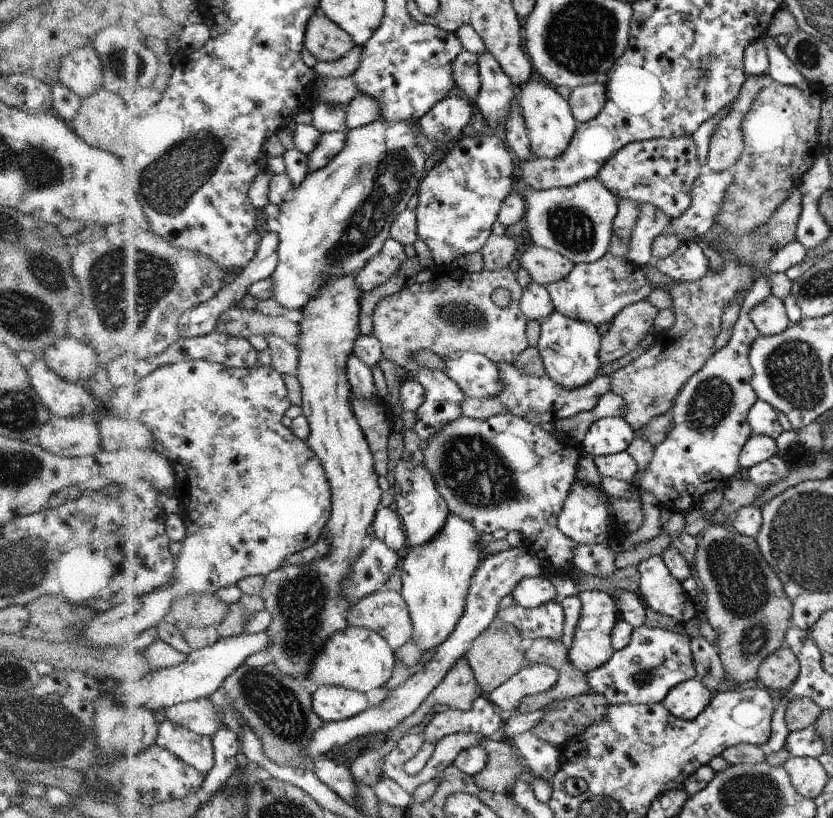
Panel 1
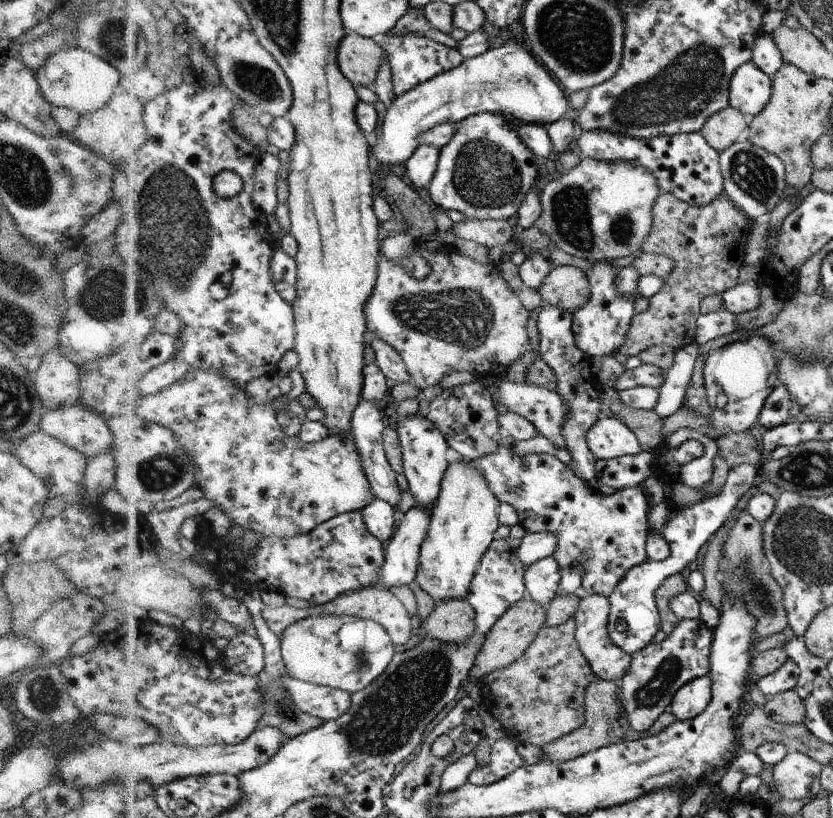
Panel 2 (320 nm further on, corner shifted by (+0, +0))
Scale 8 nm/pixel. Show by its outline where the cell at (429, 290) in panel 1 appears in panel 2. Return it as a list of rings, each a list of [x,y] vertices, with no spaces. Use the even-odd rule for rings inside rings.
[[[453,247],[437,251],[418,248],[417,252],[430,265],[430,272],[421,279],[414,277],[384,253],[378,255],[374,294],[366,305],[369,330],[400,353],[411,382],[417,388],[422,390],[439,384],[450,371],[466,370],[475,376],[504,372],[522,354],[536,350],[530,346],[526,336],[526,308],[510,290],[506,280],[498,274],[494,264],[476,262]]]

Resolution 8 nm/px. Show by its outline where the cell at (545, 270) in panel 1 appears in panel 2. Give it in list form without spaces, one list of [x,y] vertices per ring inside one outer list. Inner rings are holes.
[[[572,265],[554,266],[538,290],[544,304],[550,303],[570,314],[586,305],[591,297],[588,275]]]

